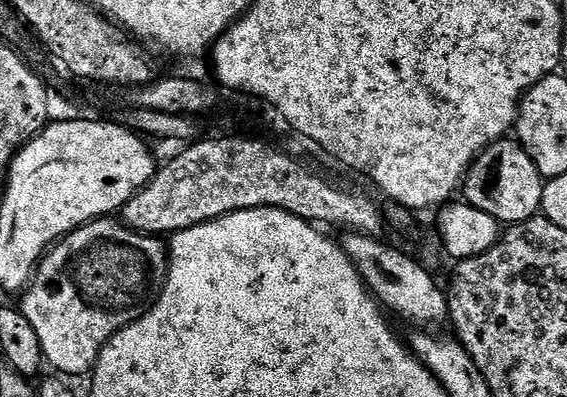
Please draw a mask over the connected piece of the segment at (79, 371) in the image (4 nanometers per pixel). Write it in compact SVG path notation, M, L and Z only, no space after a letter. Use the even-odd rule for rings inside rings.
M115 218L93 219L90 223L90 229L85 229L84 226L79 227L74 231L74 237L70 237L70 241L66 241L66 245L57 242L51 248L54 257L50 257L50 261L40 260L26 290L23 292L22 310L26 321L30 321L30 325L34 325L35 339L42 345L42 353L47 366L49 368L51 366L57 367L58 370L56 371L61 376L87 376L96 366L96 358L99 357L104 344L120 331L118 329L120 319L106 319L104 313L90 311L88 307L84 307L80 303L78 295L74 291L70 291L70 285L64 279L66 271L68 271L66 269L68 257L74 255L76 251L84 249L88 243L96 241L98 237L126 237L128 239L130 232L132 230L129 227L125 227L123 222L117 221ZM106 229L112 229L112 231L106 231ZM104 233L112 233L112 235L104 235ZM56 283L62 285L60 295L58 295Z

